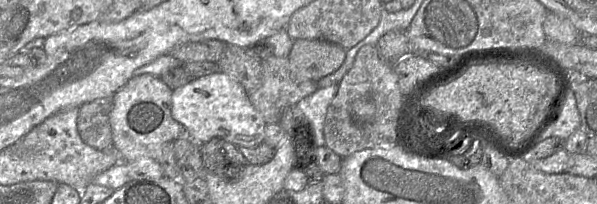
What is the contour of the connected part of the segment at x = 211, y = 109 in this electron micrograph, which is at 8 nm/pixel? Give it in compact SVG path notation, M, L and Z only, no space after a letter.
M217 72L198 79L191 79L172 93L171 116L184 126L186 136L198 145L218 138L236 147L253 148L264 142L266 123L261 114L252 105L249 94L244 88L228 75Z

